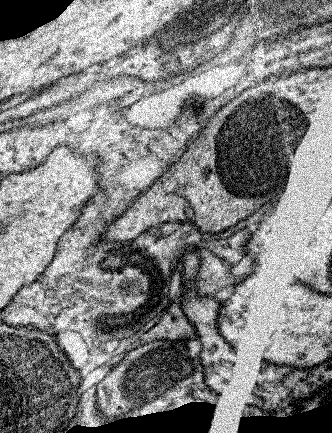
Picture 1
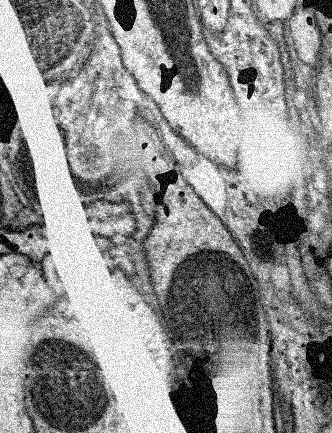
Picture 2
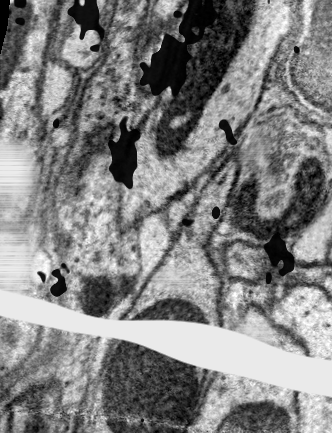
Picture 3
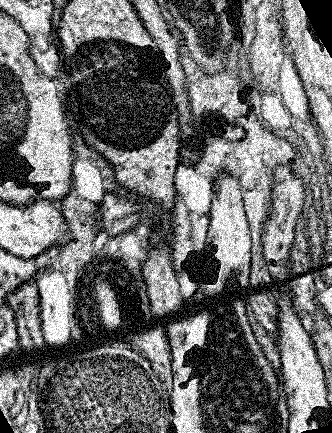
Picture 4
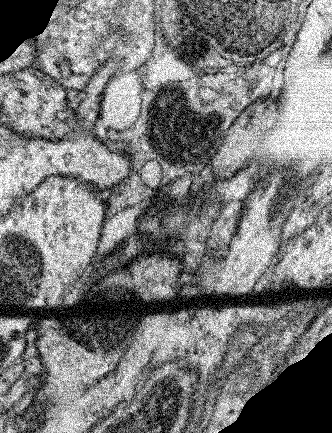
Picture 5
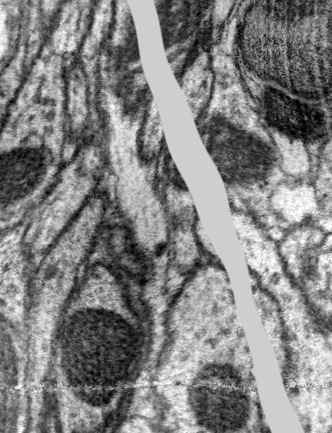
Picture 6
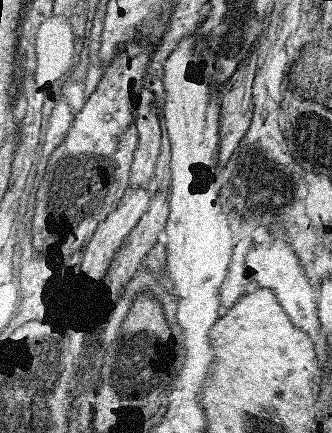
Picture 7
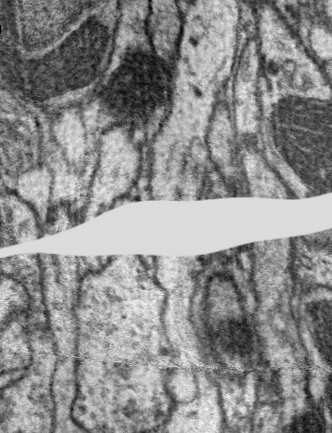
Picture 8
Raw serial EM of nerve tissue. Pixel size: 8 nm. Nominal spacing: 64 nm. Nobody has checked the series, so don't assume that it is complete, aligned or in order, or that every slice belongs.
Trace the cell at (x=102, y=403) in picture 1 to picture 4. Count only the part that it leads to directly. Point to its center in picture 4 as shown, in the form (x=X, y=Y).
(x=25, y=303)

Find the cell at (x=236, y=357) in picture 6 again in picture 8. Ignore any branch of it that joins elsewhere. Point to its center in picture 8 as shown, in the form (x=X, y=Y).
(x=123, y=353)

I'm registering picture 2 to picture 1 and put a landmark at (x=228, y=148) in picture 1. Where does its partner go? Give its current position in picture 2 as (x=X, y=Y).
(x=222, y=269)

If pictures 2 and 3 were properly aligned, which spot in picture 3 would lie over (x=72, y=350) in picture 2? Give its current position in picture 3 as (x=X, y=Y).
(x=246, y=413)

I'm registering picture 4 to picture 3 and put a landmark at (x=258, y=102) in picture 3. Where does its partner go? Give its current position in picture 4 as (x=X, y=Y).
(x=160, y=335)

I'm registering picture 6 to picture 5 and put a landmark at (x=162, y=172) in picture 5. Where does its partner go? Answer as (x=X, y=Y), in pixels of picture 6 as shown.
(x=177, y=211)

